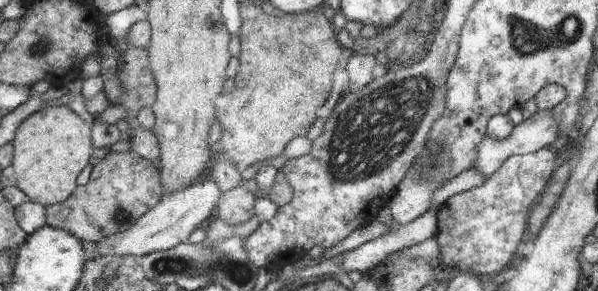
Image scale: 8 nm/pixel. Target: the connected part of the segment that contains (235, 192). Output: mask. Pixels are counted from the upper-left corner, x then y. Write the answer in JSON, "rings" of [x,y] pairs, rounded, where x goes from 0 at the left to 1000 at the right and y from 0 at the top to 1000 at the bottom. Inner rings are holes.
{"rings":[[[410,636],[391,643],[371,663],[361,729],[368,756],[385,777],[415,763],[428,735],[426,677]]]}

